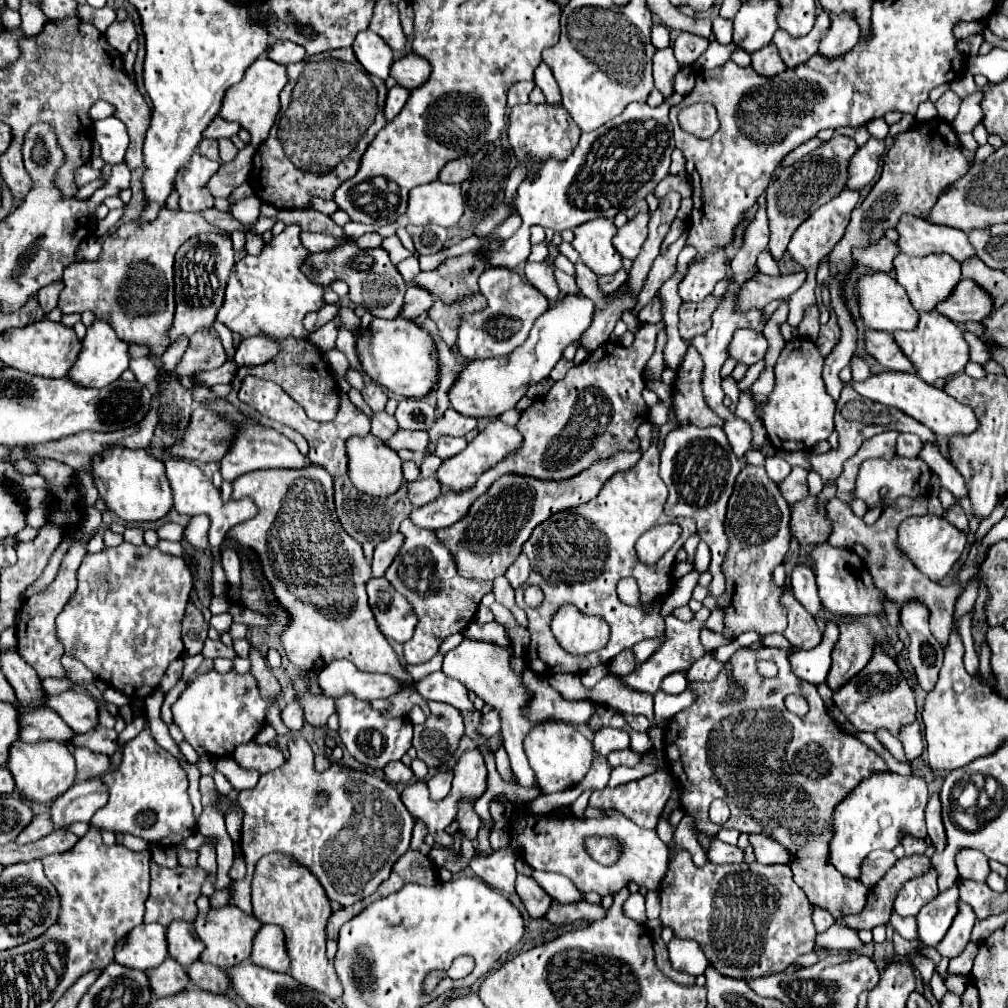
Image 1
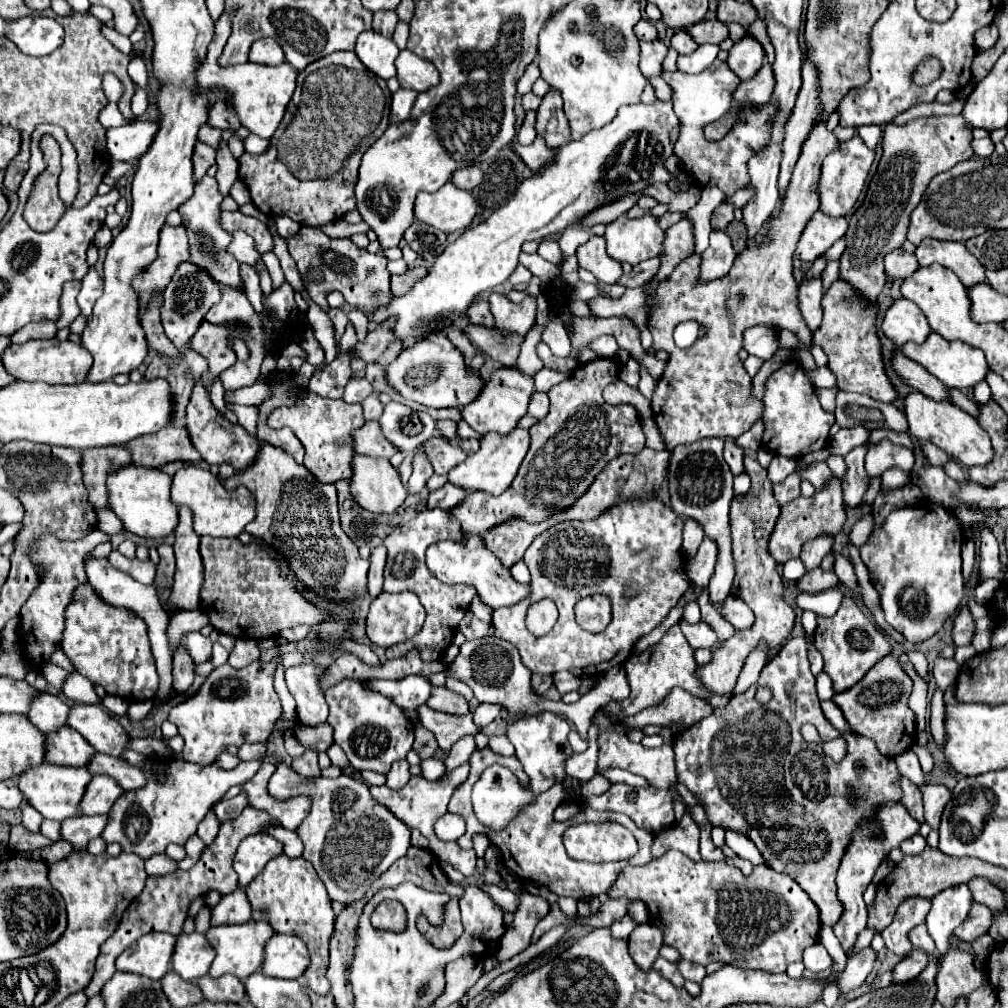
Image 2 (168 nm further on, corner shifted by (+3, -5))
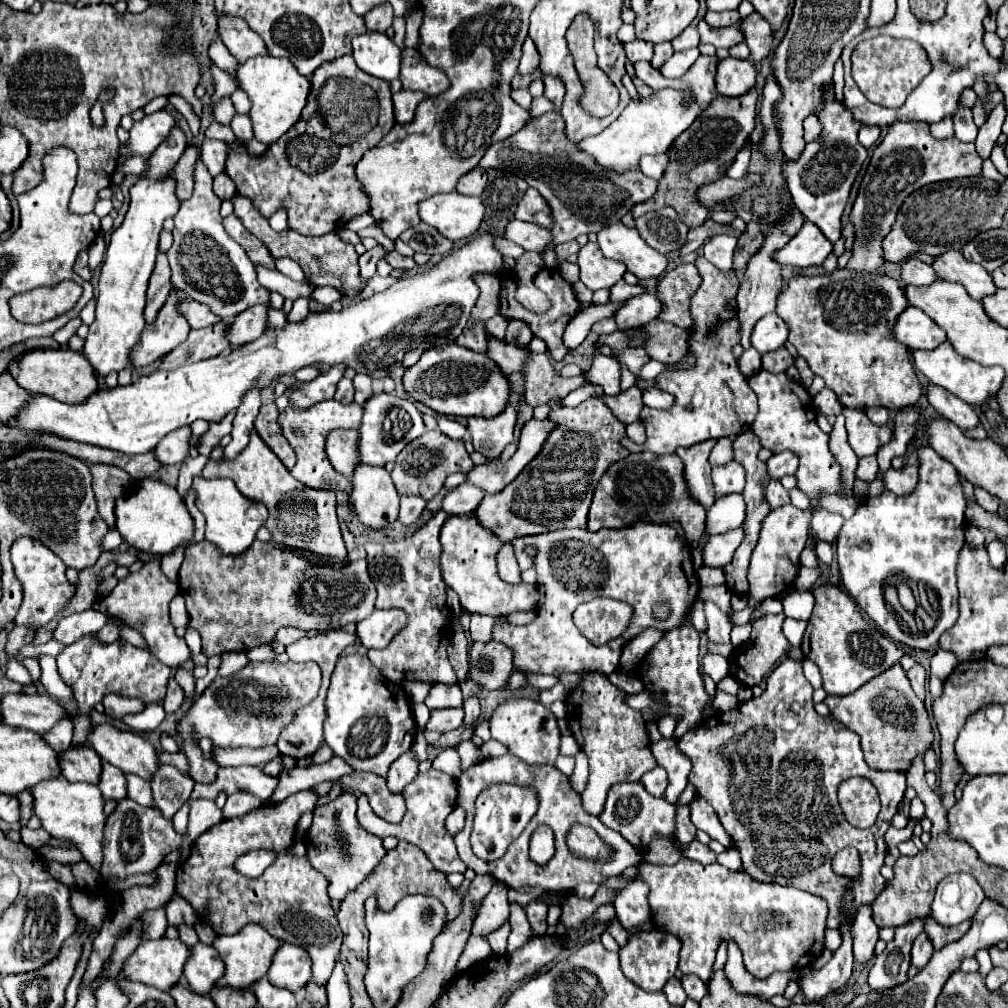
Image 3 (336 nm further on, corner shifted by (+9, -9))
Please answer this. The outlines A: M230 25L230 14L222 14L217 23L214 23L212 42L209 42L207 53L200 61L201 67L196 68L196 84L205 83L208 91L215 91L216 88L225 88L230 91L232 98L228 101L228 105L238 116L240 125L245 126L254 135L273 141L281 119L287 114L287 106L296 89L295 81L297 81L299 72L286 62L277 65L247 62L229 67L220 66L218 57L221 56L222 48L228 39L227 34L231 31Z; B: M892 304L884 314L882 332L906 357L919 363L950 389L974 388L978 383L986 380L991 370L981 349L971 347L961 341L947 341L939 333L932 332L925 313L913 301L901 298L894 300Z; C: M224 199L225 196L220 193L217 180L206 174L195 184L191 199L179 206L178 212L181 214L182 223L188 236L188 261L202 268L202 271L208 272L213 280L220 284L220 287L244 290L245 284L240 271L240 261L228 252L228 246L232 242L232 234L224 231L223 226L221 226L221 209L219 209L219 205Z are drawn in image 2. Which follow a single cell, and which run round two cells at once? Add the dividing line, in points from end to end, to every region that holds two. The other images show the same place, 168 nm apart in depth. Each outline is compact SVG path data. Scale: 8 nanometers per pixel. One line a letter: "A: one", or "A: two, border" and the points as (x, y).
A: one
B: two, border (932, 332), (921, 343), (907, 341), (899, 349)
C: one

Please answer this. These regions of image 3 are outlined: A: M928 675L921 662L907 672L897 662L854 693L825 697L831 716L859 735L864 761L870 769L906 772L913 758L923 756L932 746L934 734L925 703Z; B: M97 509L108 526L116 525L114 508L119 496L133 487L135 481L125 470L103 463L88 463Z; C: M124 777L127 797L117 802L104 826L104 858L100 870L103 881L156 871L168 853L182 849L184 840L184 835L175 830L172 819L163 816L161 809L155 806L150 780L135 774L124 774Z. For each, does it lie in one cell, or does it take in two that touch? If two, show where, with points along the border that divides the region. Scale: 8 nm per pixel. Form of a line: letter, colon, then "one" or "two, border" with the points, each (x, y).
A: two, border (906, 672), (905, 674), (912, 691), (924, 703)
B: one
C: two, border (127, 797), (140, 804), (154, 806)

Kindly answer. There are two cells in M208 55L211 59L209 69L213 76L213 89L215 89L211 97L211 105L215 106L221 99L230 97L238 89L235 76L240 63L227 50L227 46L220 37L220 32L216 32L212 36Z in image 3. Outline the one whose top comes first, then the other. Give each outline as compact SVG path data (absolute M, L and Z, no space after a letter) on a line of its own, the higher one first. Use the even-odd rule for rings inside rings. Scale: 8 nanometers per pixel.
M220 32L214 33L212 36L212 41L208 48L208 55L211 62L215 63L219 68L227 72L231 72L232 76L236 76L236 70L240 63L238 60L234 59L227 50L227 46L223 43Z
M211 62L209 69L213 76L213 89L215 89L211 97L211 105L215 106L221 99L230 97L238 89L238 82L231 72L222 70L213 62Z

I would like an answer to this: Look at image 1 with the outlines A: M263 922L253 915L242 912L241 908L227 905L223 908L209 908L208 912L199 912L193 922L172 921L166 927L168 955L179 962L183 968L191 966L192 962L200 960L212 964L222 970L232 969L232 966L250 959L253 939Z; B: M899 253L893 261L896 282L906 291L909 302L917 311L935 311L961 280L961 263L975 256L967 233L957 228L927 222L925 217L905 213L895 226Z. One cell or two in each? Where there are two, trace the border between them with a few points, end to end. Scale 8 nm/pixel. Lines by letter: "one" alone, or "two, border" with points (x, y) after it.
A: two, border (192, 923), (195, 934), (204, 945), (199, 959)
B: two, border (899, 253), (904, 252), (920, 256), (932, 252), (944, 252), (949, 253), (960, 263)

